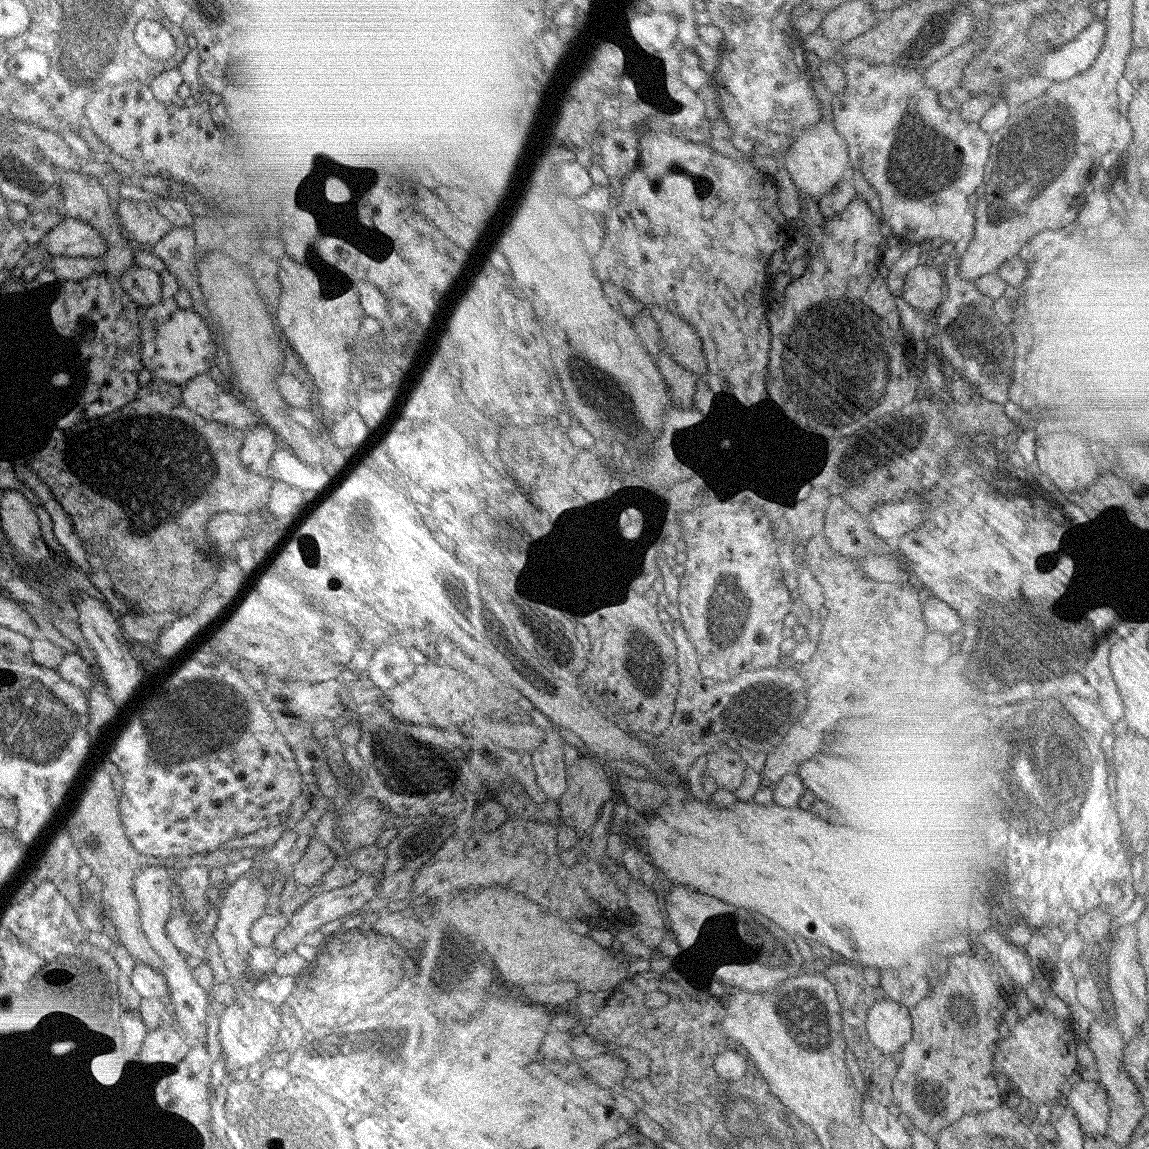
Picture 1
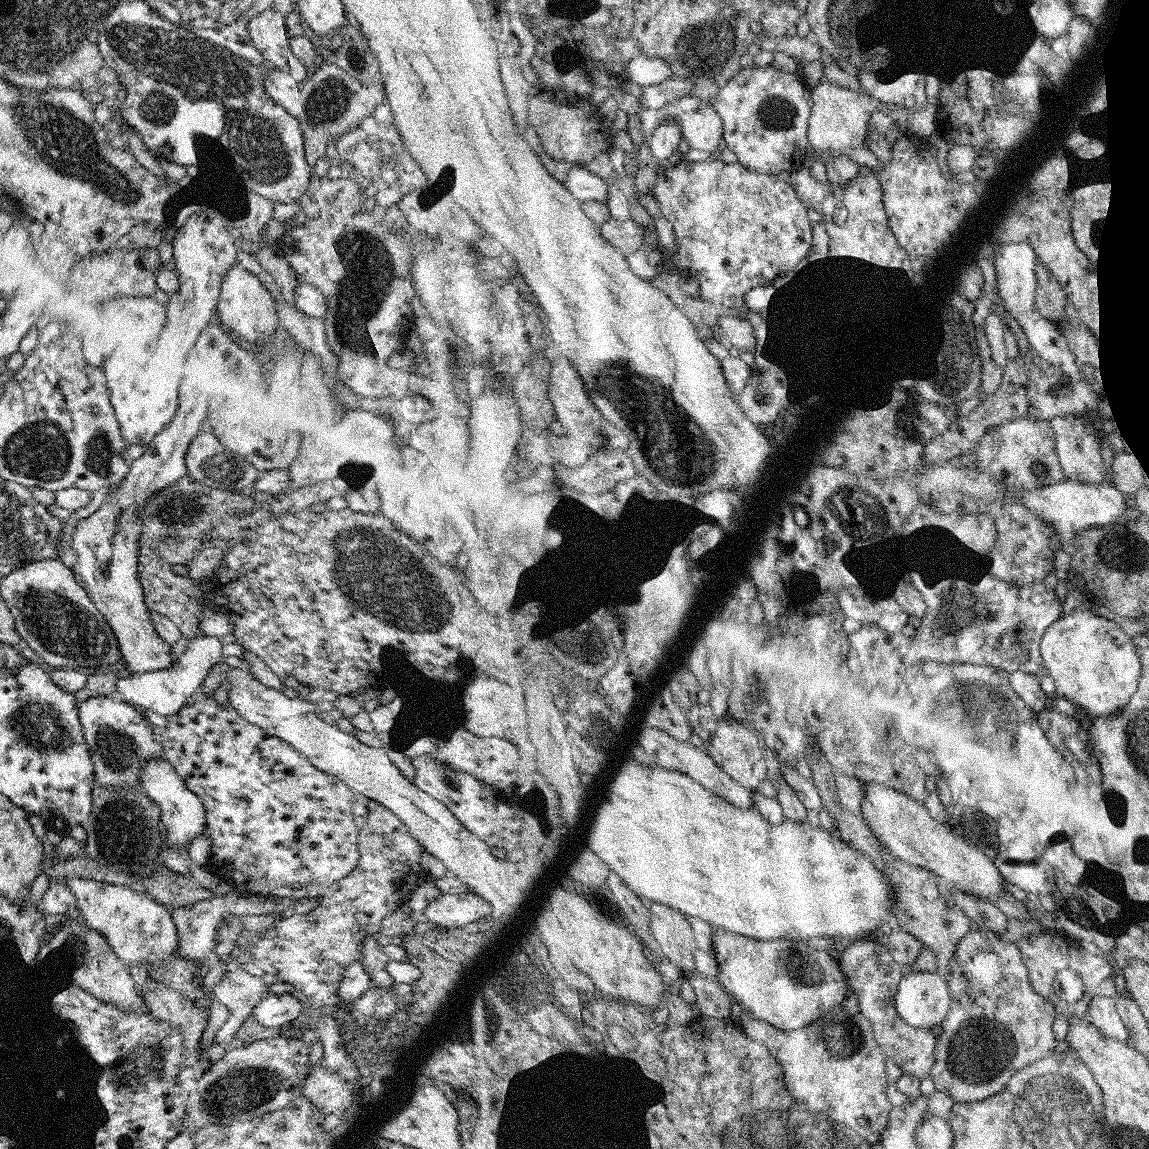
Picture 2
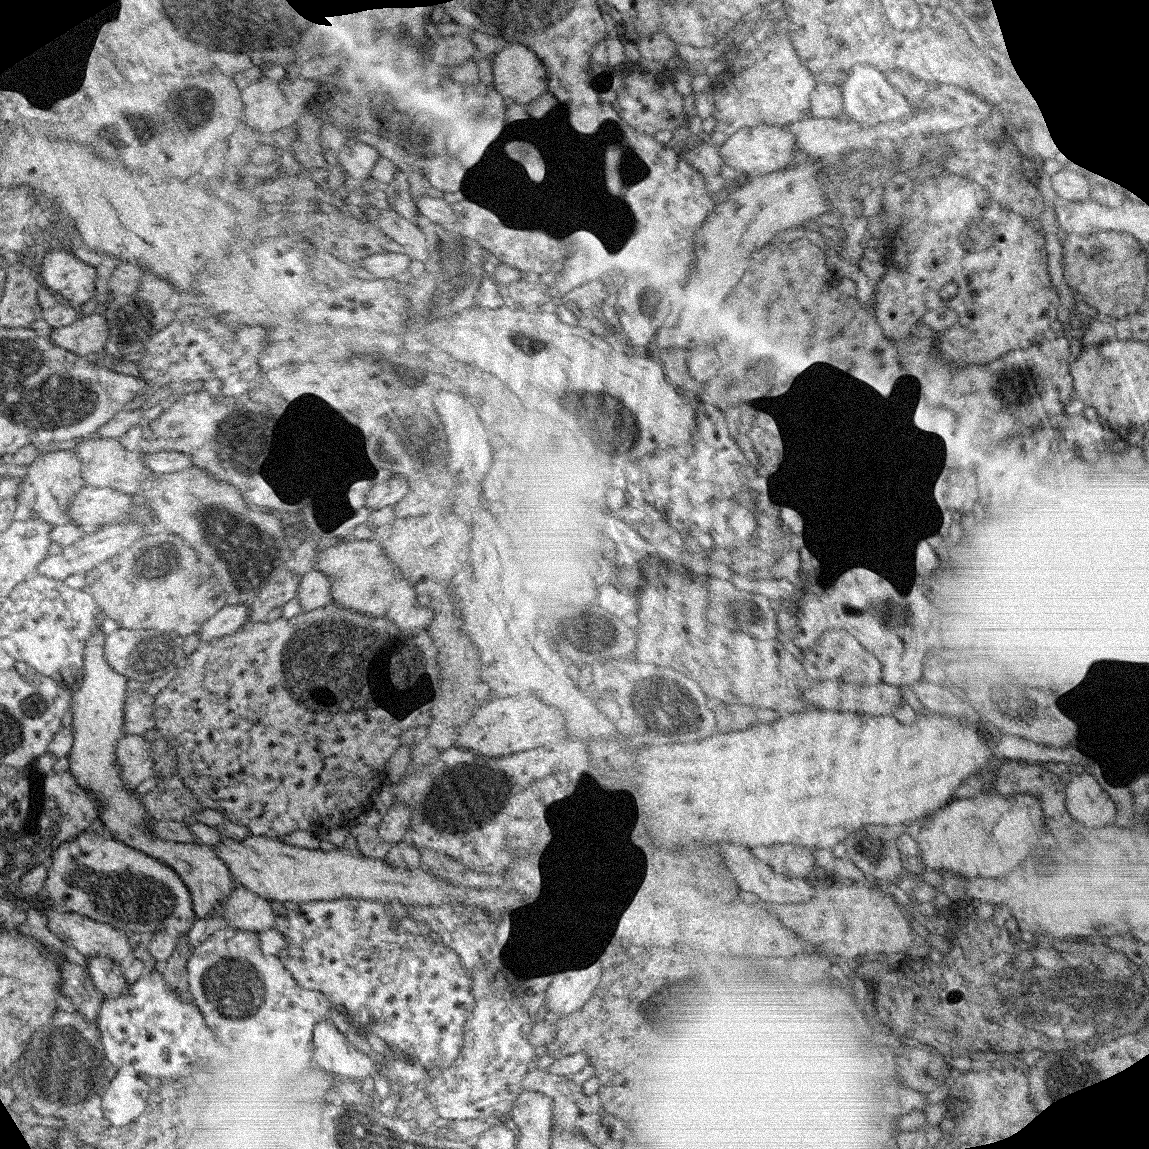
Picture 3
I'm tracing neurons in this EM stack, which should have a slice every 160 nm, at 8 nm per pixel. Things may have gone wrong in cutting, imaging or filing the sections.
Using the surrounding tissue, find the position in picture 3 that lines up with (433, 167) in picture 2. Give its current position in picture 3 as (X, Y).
(264, 324)

